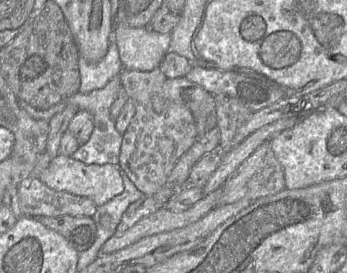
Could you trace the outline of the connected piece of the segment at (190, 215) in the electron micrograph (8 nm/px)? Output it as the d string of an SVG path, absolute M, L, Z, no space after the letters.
M219 188L210 194L203 196L202 199L185 211L174 212L166 208L161 208L142 218L121 236L109 238L102 246L101 254L111 254L126 248L145 237L186 227L200 220L210 210L217 207L221 196L222 189Z

